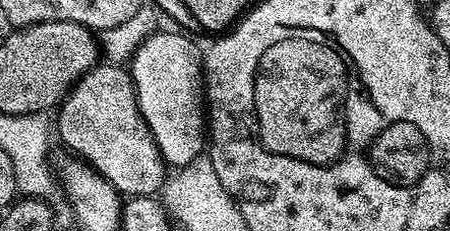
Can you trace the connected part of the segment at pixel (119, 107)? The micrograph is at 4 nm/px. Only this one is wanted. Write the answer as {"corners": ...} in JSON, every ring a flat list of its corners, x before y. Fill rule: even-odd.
{"corners":[[99,62,90,72,85,72,70,89,66,99,57,109,56,136,62,139,66,148,71,148,75,157,81,158,95,172,106,179,123,197,152,196,165,185,168,179,168,165,162,159,160,150,148,130,148,122,140,114,138,99,134,93,134,83,125,67]]}

